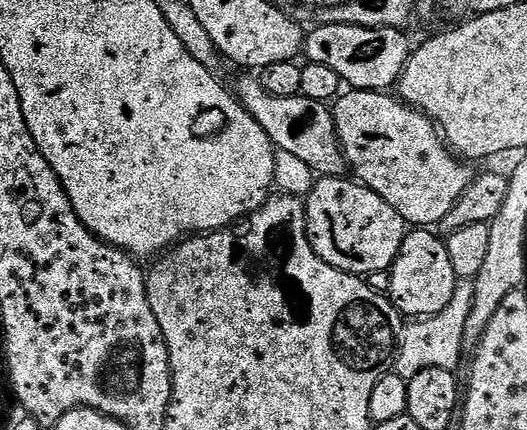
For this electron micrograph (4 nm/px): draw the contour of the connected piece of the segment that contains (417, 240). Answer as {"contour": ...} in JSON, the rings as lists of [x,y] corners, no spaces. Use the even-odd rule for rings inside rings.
{"contour":[[[424,227],[407,232],[390,270],[392,277],[389,298],[401,316],[410,319],[437,314],[450,303],[450,298],[454,295],[458,278],[450,260],[448,246],[443,238],[438,239],[433,233],[433,230]]]}

